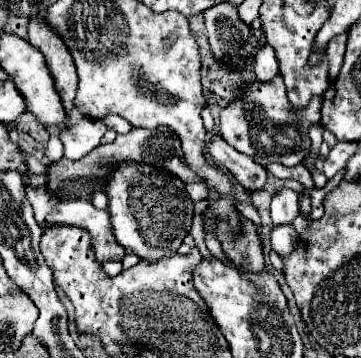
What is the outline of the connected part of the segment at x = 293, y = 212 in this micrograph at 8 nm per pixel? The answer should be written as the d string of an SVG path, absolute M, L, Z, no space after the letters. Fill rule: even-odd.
M283 188L279 190L271 200L271 220L275 226L279 224L293 224L293 220L299 216L299 194Z

